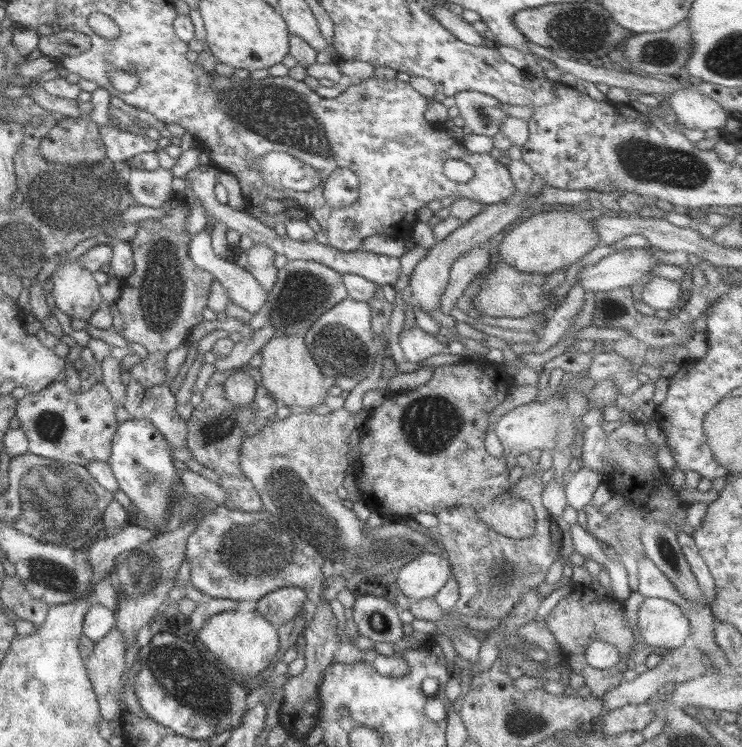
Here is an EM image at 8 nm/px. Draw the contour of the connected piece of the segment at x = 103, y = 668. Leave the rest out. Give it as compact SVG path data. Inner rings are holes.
M114 627L94 643L95 645L90 654L84 659L85 672L89 677L89 682L91 683L91 687L93 687L95 697L97 697L100 718L109 723L115 716L120 716L119 688L121 688L121 674L127 670L123 658L126 650L125 645L127 644L125 644L123 636Z

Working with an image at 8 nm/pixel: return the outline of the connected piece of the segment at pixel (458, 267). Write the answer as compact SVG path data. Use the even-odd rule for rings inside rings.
M487 244L467 249L459 257L453 259L449 268L447 284L439 300L439 311L449 315L450 310L456 307L457 298L459 298L469 282L489 263Z

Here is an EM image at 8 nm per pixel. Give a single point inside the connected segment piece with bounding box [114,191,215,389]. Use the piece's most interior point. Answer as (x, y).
(169, 293)

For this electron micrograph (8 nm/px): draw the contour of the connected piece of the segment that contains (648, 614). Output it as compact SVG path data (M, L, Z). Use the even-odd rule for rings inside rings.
M644 598L637 610L639 640L647 646L671 650L683 644L688 635L688 621L683 610L659 598Z

